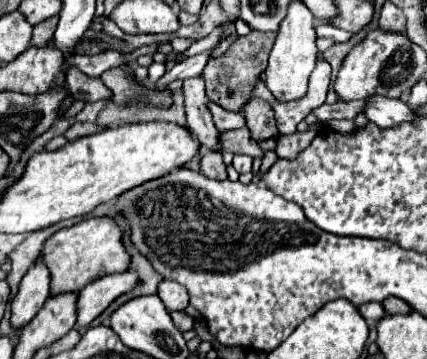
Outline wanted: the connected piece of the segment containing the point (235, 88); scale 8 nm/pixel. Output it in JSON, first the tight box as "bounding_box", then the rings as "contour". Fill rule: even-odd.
{"bounding_box":[202,30,274,112],"contour":[[[252,30],[248,36],[236,38],[234,44],[220,58],[210,58],[202,72],[208,98],[226,110],[232,110],[232,112],[242,110],[242,104],[246,104],[246,100],[250,100],[252,96],[256,78],[266,70],[266,60],[272,44],[274,44],[274,32]]]}

